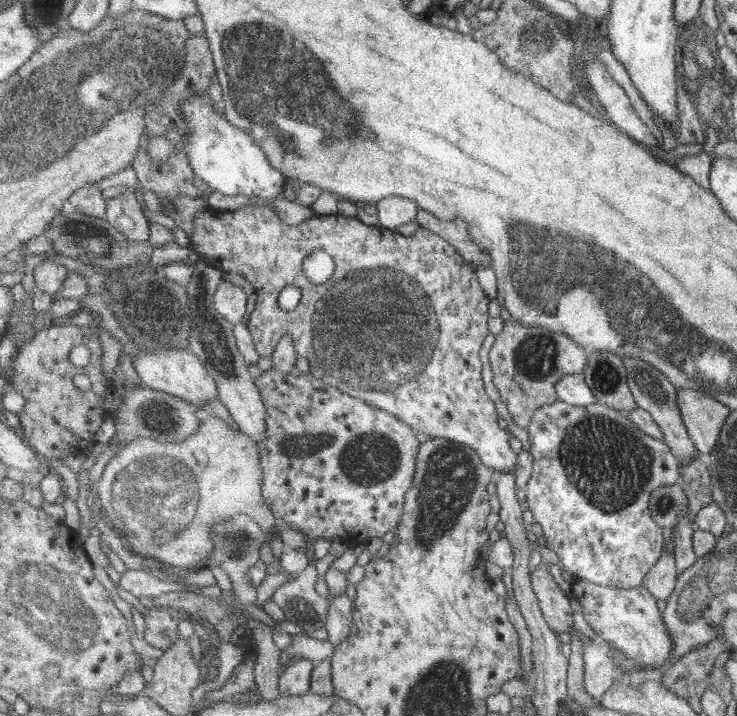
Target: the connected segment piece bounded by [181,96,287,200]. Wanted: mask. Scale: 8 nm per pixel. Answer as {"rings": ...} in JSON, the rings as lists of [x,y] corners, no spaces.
{"rings":[[[208,96],[191,97],[186,104],[182,105],[182,114],[187,122],[188,136],[185,138],[184,148],[194,171],[194,174],[204,181],[213,191],[223,195],[257,196],[273,200],[283,194],[287,178],[268,159],[268,154],[245,130],[235,127],[228,118],[222,103],[215,104]]]}

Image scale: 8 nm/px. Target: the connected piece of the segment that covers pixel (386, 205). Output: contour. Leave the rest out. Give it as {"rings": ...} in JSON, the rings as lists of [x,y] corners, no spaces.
{"rings":[[[387,196],[375,203],[379,225],[386,229],[396,229],[398,226],[418,220],[420,206],[418,202],[402,196]]]}

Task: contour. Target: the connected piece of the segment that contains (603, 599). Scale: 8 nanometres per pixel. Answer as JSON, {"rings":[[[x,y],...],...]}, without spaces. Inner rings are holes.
{"rings":[[[580,578],[572,583],[571,596],[581,605],[591,629],[613,648],[647,668],[664,672],[668,667],[674,643],[665,627],[657,599],[644,585],[631,589],[599,587]]]}

